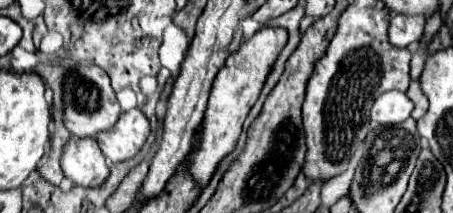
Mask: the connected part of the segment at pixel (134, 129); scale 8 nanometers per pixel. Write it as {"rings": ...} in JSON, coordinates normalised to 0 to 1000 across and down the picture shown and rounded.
{"rings":[[[287,512],[260,549],[247,606],[212,634],[212,653],[230,737],[243,746],[247,765],[260,765],[296,737],[318,681],[327,624],[331,577],[322,540],[309,512]]]}

